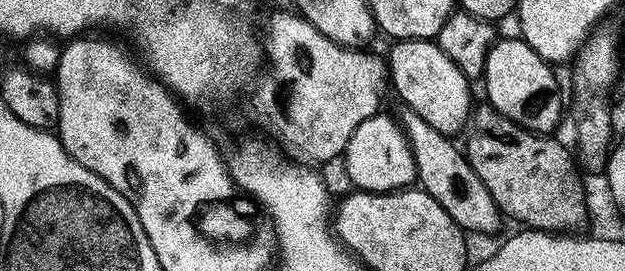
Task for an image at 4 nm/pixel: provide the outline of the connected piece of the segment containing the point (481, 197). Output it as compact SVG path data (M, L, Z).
M402 107L400 111L399 123L414 154L417 167L416 183L419 187L431 194L431 198L435 198L435 202L439 202L439 206L443 206L443 210L447 210L447 214L455 218L455 222L464 232L478 231L489 235L500 233L503 223L501 211L497 208L495 198L491 198L491 193L487 191L487 186L483 186L479 174L471 170L471 162L464 151L458 145L456 148L450 137L435 130L431 122L423 122L423 118L415 114L415 110Z

